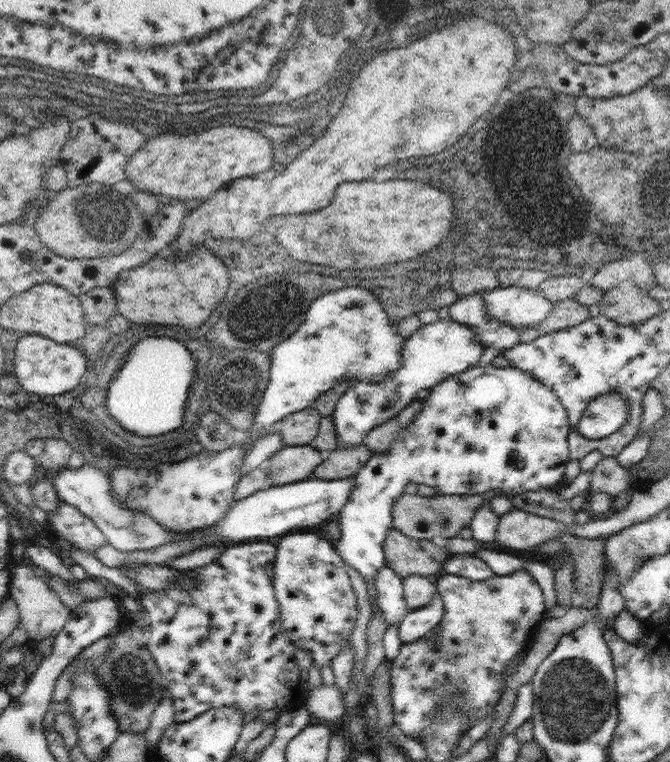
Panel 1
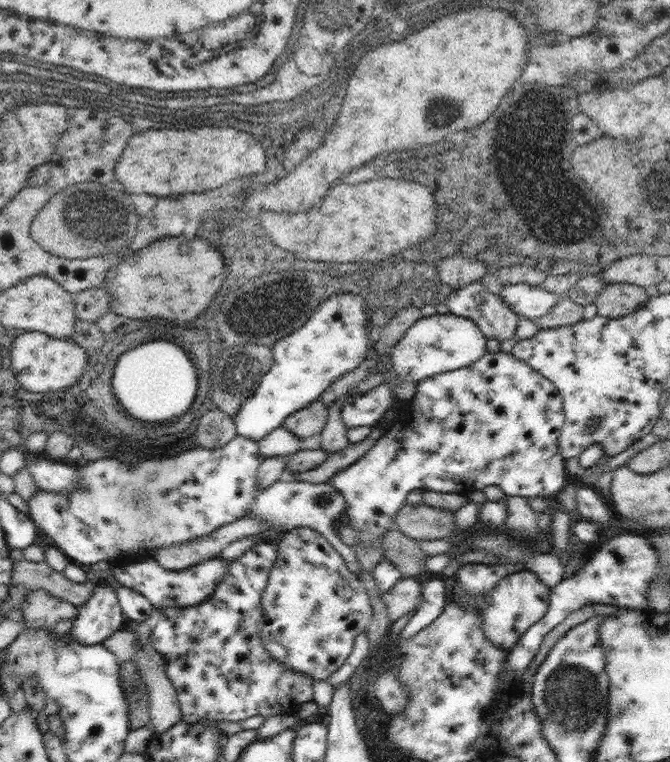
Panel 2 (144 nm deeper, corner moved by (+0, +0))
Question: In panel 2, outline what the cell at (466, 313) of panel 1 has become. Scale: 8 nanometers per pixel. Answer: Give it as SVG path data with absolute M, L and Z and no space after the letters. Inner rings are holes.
M481 282L453 290L445 300L449 314L471 320L479 332L489 340L511 340L517 332L519 318L505 306L497 292Z

